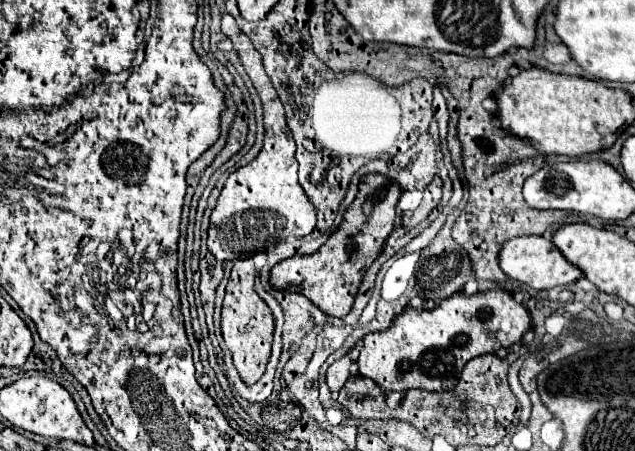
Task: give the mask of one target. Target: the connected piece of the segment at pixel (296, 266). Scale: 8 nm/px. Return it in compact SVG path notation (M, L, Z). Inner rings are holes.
M381 173L363 175L359 181L359 193L343 215L339 229L327 239L327 243L311 255L297 255L277 263L271 269L271 283L277 289L295 287L299 293L309 297L313 305L321 307L327 315L345 317L355 301L365 271L373 265L383 249L385 239L393 231L395 205L399 201L401 187L393 179Z

